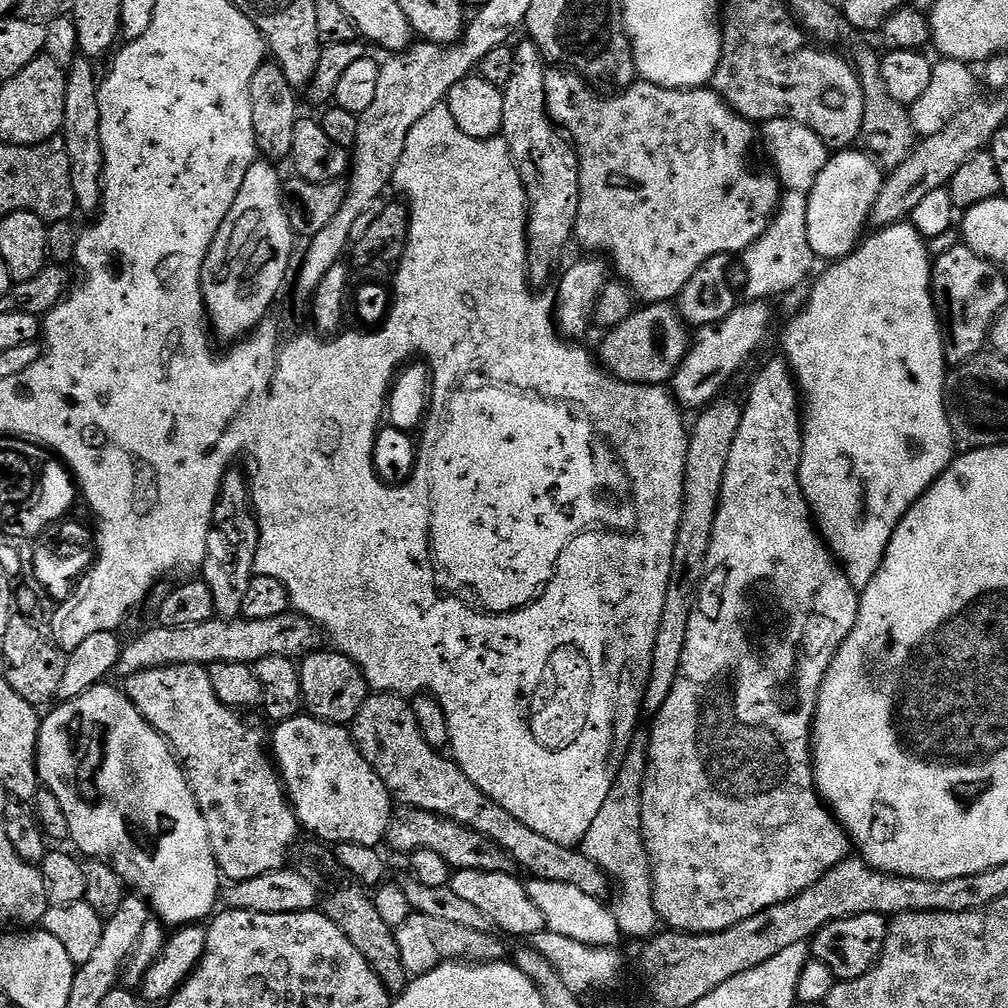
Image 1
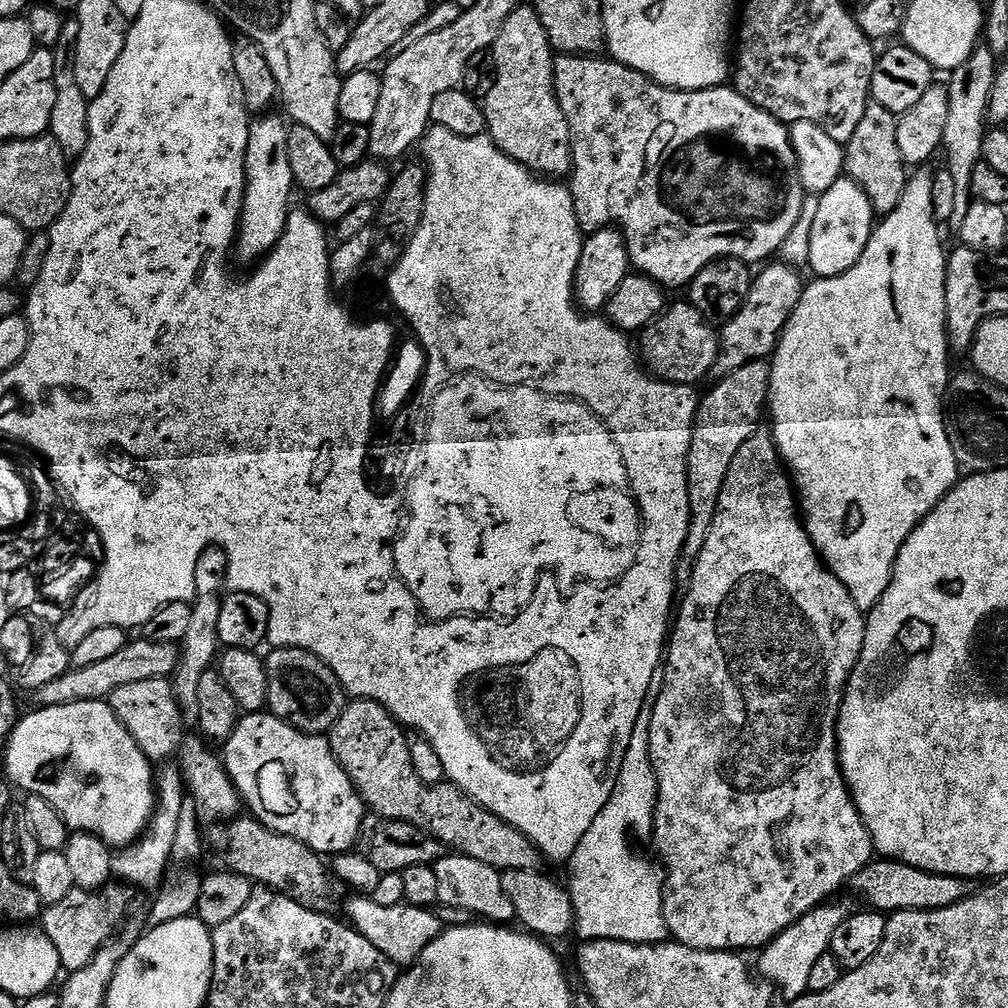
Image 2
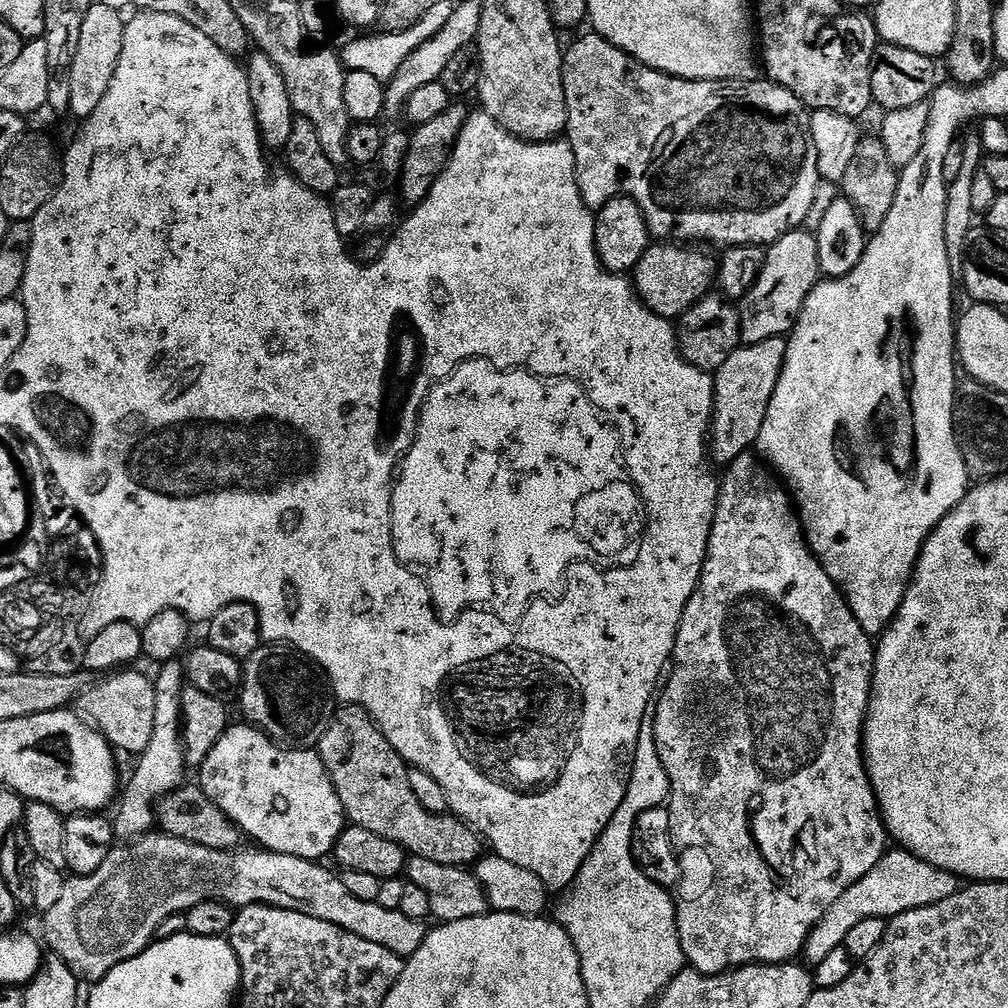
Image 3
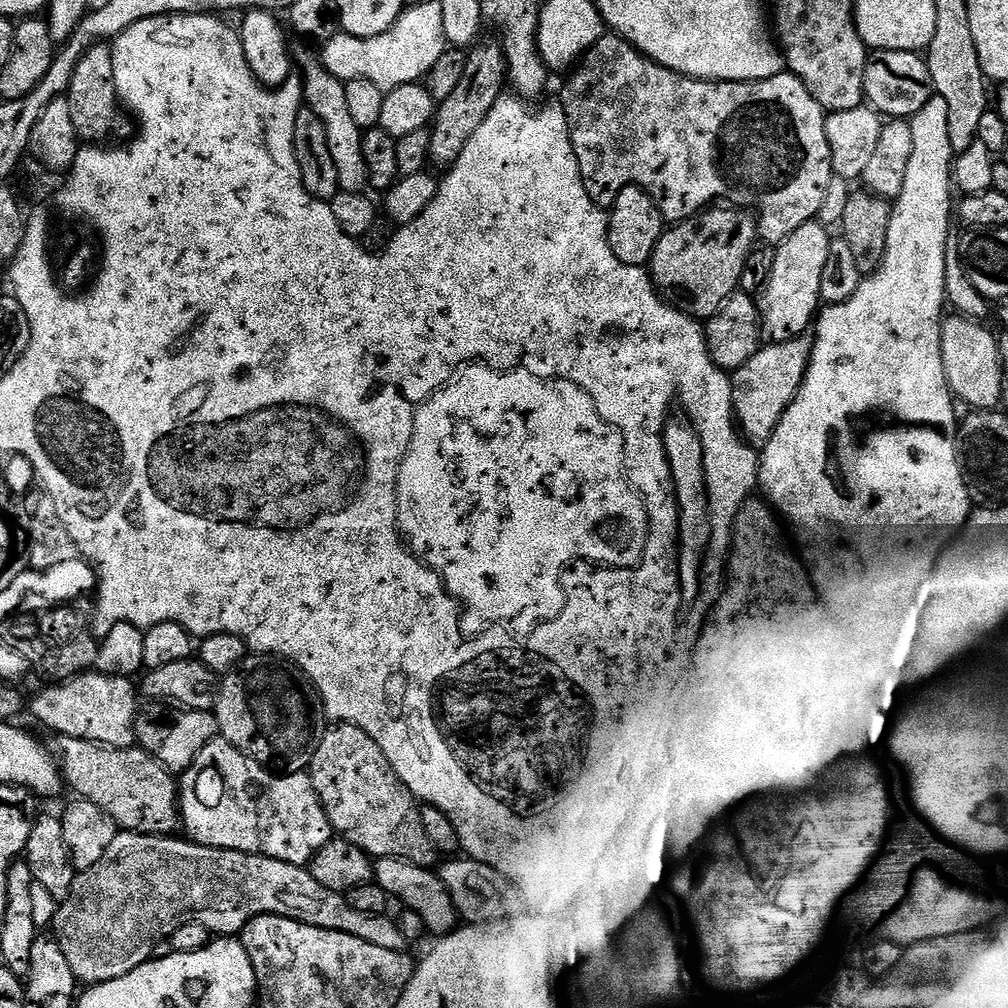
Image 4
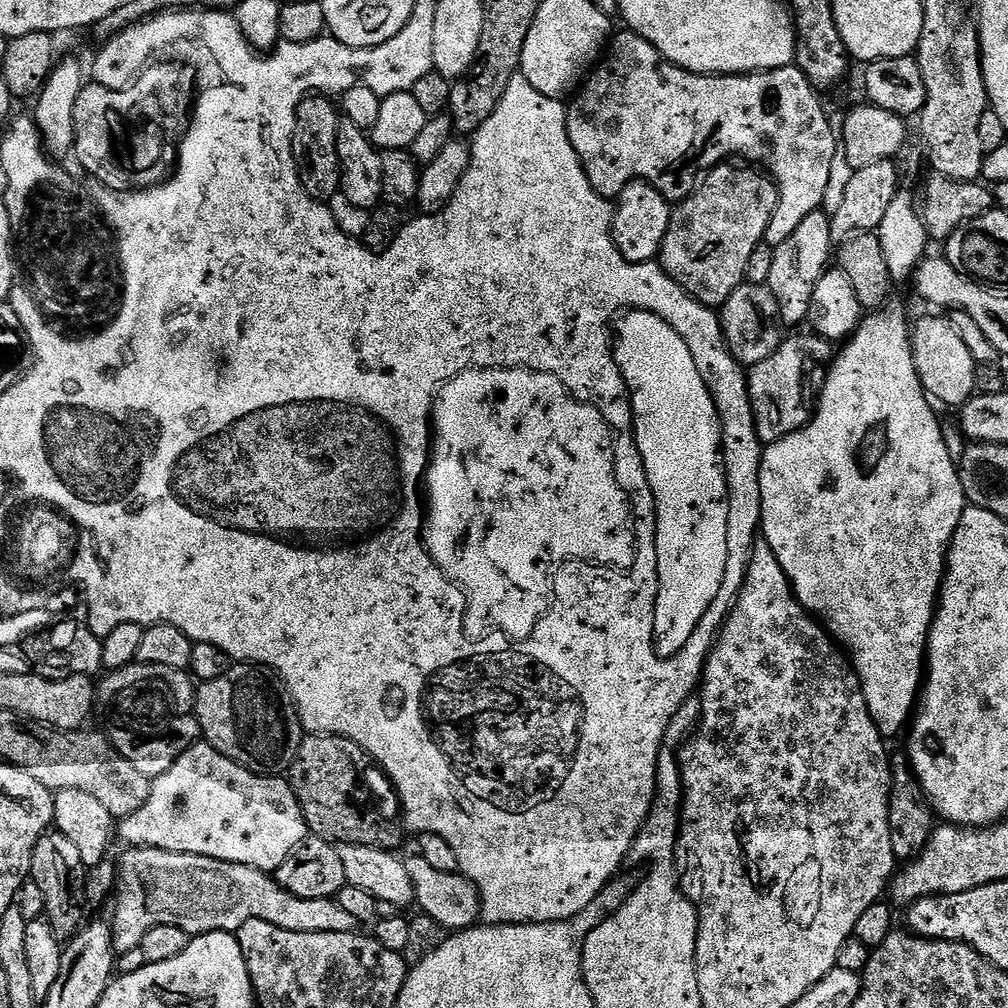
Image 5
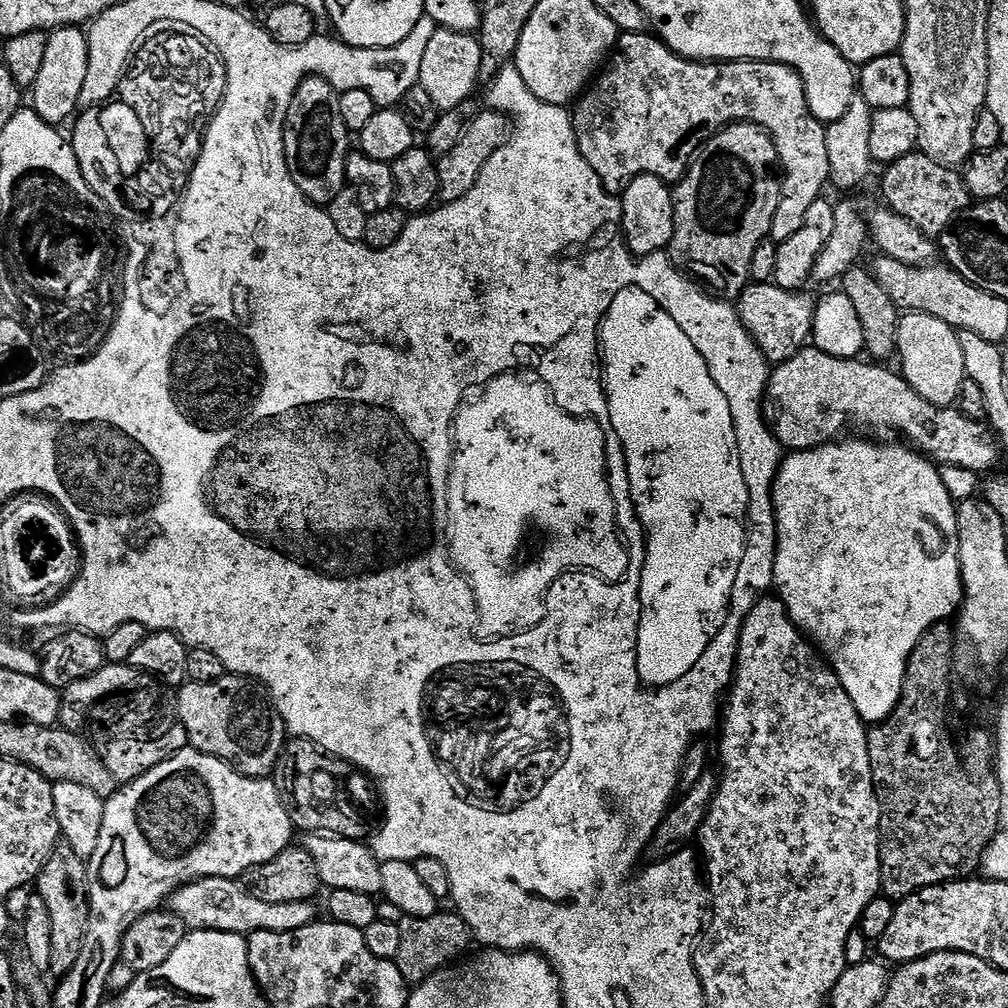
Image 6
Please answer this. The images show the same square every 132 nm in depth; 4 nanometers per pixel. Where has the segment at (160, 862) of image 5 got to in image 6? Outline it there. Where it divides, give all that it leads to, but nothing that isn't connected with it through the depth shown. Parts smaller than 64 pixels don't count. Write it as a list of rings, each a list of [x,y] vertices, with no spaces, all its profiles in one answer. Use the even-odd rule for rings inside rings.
[[[202,878],[193,881],[192,884],[183,884],[181,888],[168,897],[166,904],[171,912],[178,918],[182,918],[185,929],[197,932],[239,932],[251,934],[253,932],[289,932],[298,930],[307,924],[317,923],[315,903],[307,900],[298,902],[262,902],[255,891],[246,889],[240,885],[241,881],[236,878]]]

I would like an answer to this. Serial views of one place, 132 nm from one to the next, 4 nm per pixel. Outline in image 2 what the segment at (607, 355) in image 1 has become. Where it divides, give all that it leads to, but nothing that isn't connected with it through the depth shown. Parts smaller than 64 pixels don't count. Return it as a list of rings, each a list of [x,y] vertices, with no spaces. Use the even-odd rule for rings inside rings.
[[[690,302],[669,303],[660,316],[639,333],[638,339],[638,352],[647,371],[672,384],[696,386],[699,380],[707,381],[720,353],[717,325]]]

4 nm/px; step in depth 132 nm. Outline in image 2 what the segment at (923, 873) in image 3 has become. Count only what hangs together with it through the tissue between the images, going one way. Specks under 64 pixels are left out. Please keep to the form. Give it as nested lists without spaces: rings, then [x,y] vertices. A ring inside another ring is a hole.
[[[821,906],[808,912],[759,953],[759,956],[761,955],[759,975],[779,991],[781,988],[784,991],[785,1001],[791,1002],[808,992],[810,973],[814,970],[814,965],[818,963],[818,958],[829,955],[834,930],[838,930],[838,926],[842,926],[846,918],[846,912],[842,909],[828,907]]]

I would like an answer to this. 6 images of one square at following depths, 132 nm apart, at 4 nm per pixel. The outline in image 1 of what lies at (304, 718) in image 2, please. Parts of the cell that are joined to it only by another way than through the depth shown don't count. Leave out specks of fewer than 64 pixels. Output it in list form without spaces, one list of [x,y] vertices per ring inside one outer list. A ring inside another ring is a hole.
[[[317,650],[303,657],[298,664],[298,675],[303,711],[316,720],[324,720],[327,724],[351,725],[358,710],[370,695],[359,665],[353,663],[344,653],[335,650]]]

